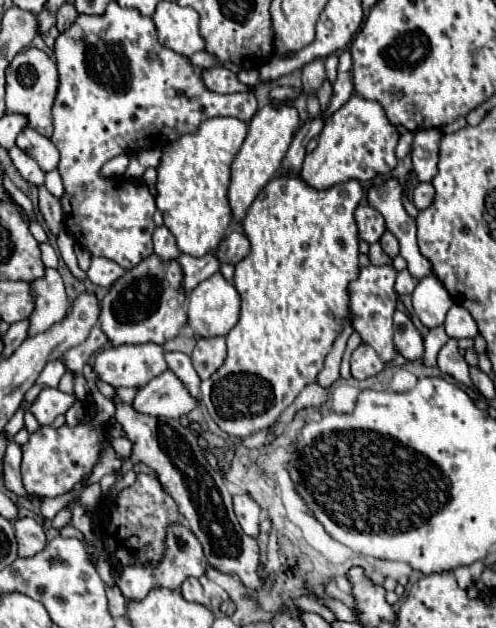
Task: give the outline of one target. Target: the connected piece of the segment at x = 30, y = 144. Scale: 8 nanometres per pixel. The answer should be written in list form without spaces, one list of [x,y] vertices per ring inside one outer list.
[[[29,127],[21,129],[21,133],[17,135],[17,147],[21,151],[25,151],[29,157],[33,157],[45,173],[57,169],[57,165],[59,165],[59,151],[51,143],[51,139],[39,135],[37,131],[33,131]]]

